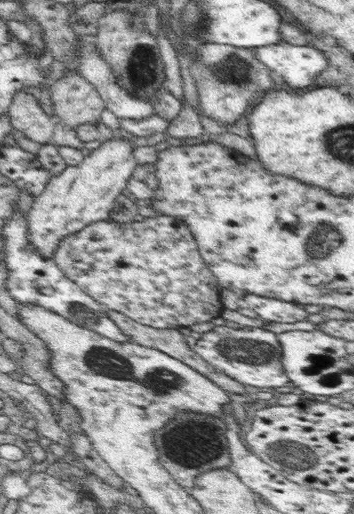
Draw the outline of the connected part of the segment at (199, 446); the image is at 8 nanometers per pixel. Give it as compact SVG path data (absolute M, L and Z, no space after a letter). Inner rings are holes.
M183 412L175 416L165 428L155 432L154 445L158 450L158 461L161 466L170 472L173 480L184 489L195 486L195 479L200 474L210 470L225 469L231 464L227 452L227 438L225 438L227 424L221 418L197 412Z

